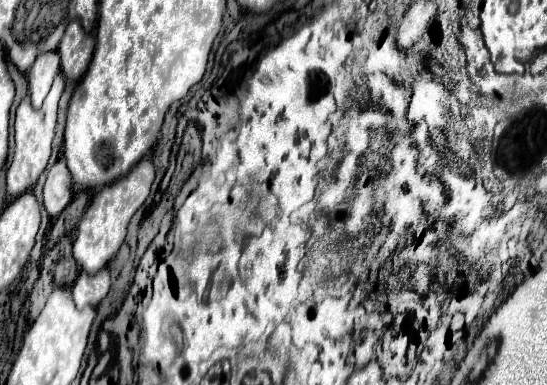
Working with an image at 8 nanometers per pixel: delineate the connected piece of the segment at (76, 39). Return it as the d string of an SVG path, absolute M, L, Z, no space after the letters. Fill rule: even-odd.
M72 20L64 32L64 38L58 46L58 54L62 58L62 74L78 82L88 70L88 64L94 54L94 36L86 34L84 28Z

